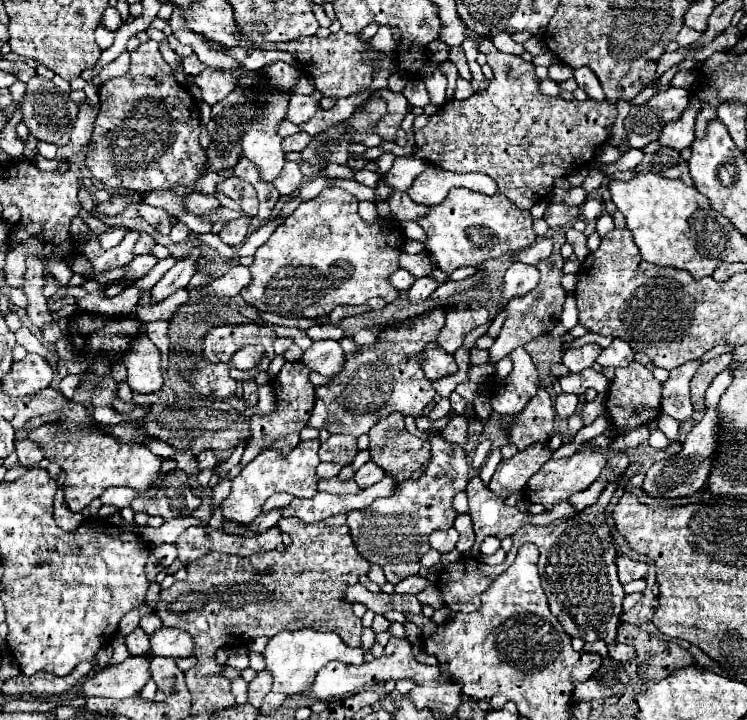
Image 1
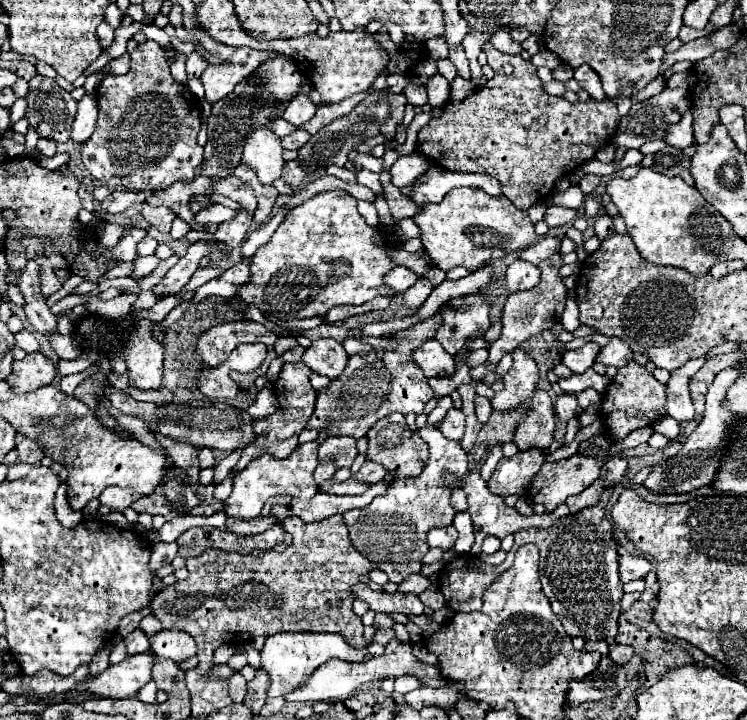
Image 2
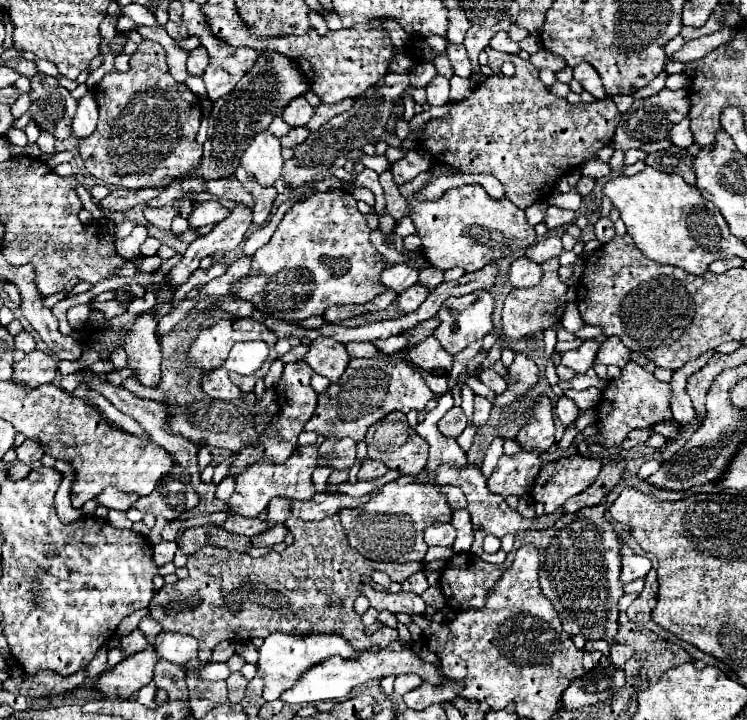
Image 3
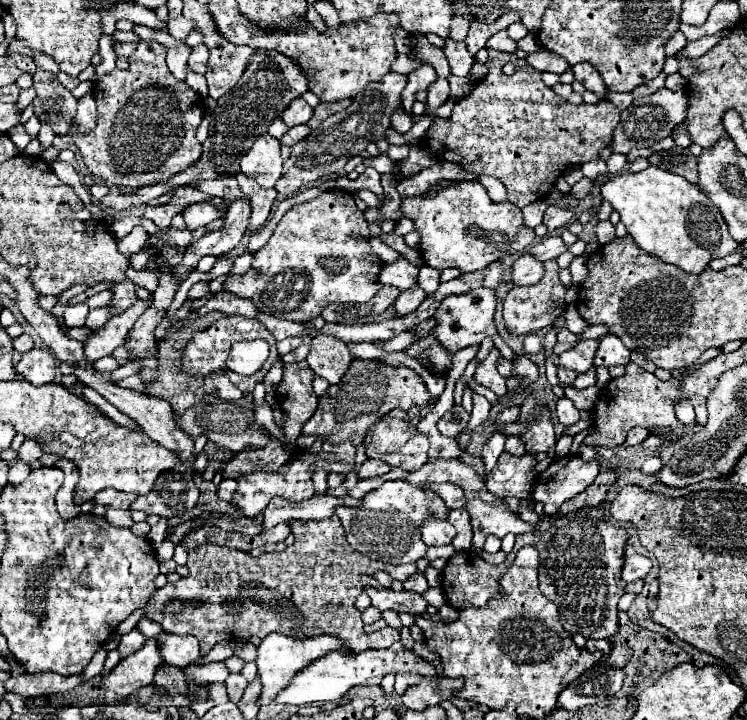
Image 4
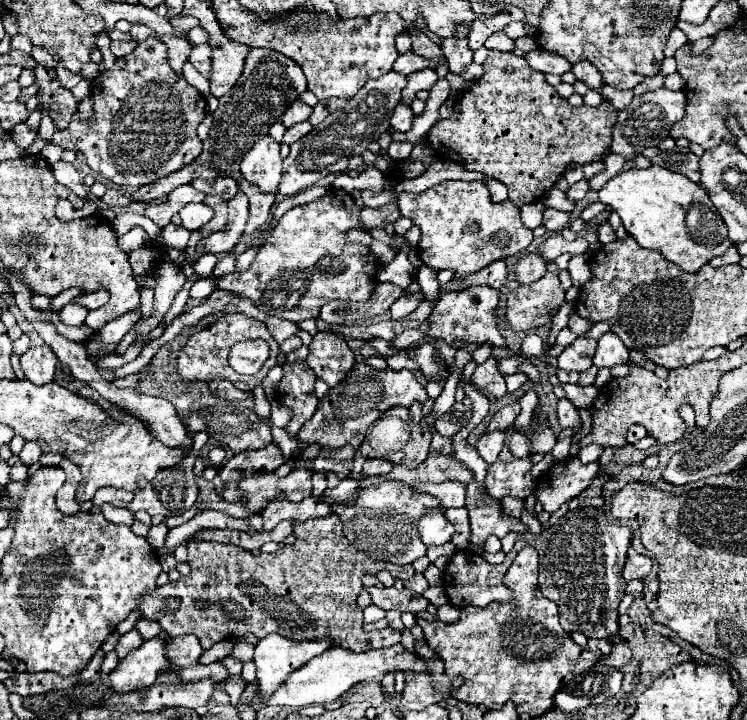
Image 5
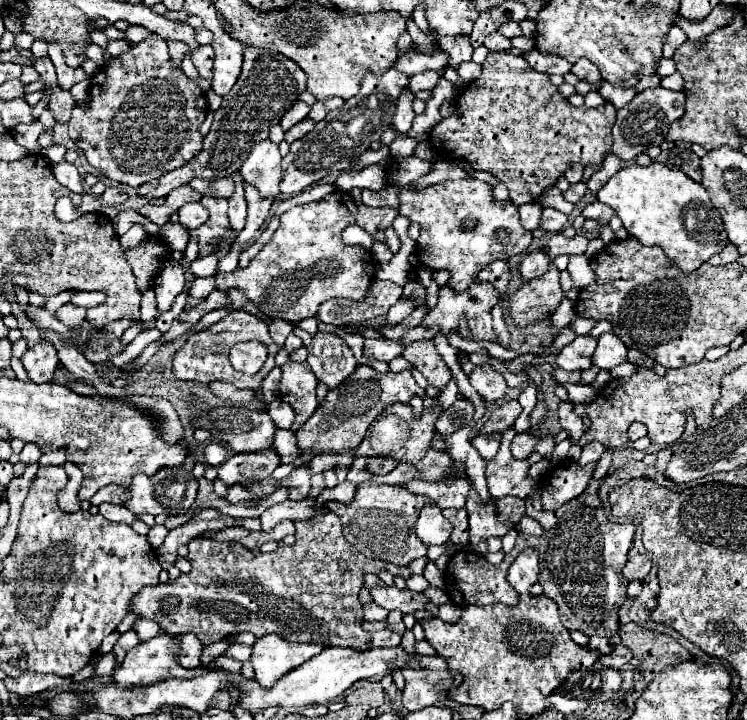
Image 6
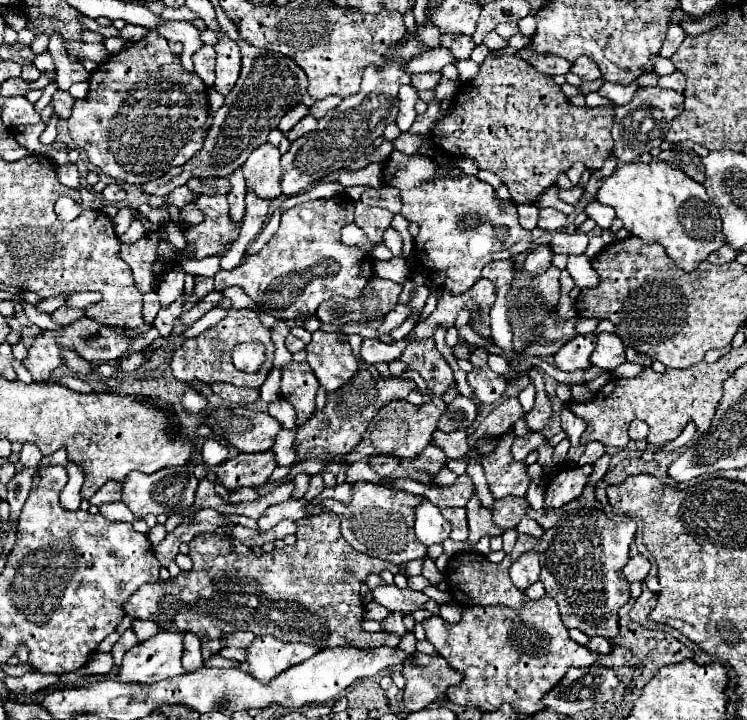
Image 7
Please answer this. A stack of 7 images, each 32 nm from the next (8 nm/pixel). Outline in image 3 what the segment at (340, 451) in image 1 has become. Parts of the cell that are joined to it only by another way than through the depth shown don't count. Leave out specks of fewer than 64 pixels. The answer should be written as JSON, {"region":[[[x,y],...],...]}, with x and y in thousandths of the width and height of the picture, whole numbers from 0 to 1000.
{"region":[[[436,608],[426,625],[426,644],[444,647],[450,653],[471,650],[477,639],[477,614],[471,608]]]}

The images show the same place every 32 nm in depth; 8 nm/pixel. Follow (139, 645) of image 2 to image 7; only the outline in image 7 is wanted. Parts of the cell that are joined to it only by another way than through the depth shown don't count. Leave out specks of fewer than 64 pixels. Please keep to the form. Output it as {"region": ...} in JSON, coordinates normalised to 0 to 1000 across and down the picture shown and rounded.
{"region":[[[174,872],[174,875],[169,875],[163,883],[161,883],[161,889],[153,894],[153,900],[150,900],[150,911],[153,911],[153,919],[155,919],[155,925],[161,925],[163,922],[163,914],[166,914],[166,908],[174,903],[174,900],[179,900],[185,894],[185,886],[182,886],[182,881],[179,881],[179,875]]]}

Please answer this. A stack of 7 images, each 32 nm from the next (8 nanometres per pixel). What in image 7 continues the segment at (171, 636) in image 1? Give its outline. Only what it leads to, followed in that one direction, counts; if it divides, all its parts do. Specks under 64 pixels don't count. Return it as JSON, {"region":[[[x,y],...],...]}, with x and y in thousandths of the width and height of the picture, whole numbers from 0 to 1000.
{"region":[[[249,881],[246,883],[244,925],[250,933],[260,933],[273,925],[270,908],[268,908],[268,889],[260,881]]]}

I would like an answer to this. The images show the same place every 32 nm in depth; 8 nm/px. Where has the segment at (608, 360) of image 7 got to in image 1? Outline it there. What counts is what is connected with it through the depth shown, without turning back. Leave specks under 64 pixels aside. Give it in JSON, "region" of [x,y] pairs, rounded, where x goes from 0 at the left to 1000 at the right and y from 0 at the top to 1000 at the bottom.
{"region":[[[822,469],[822,475],[806,486],[806,492],[801,494],[801,506],[803,508],[819,508],[819,511],[827,511],[827,508],[841,508],[843,503],[849,500],[849,489],[846,483],[841,481],[841,475],[830,472],[830,469]]]}

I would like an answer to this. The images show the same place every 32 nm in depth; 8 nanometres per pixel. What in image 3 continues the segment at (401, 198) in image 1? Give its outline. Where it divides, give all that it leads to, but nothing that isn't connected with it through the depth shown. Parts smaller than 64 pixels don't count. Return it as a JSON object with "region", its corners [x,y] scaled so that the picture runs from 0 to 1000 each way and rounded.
{"region":[[[517,236],[517,239],[511,239],[511,258],[514,258],[514,269],[517,269],[517,286],[519,286],[519,297],[533,308],[535,303],[541,303],[541,300],[546,300],[546,281],[544,281],[544,275],[533,267],[533,261],[530,261],[530,256],[525,253],[525,242]]]}

